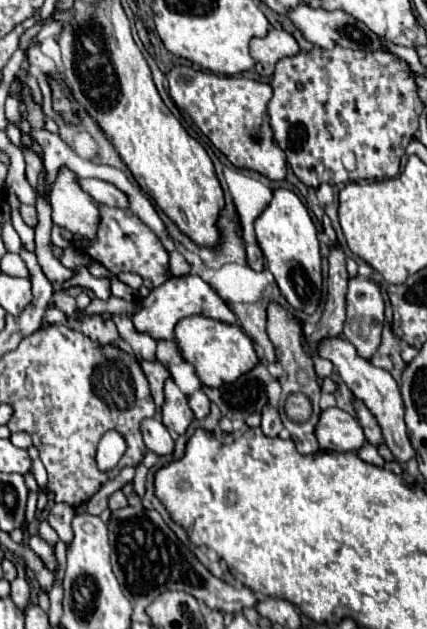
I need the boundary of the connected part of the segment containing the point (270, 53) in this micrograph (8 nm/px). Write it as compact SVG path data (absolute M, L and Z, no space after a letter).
M270 29L264 37L254 37L250 41L250 55L256 61L256 71L262 77L270 77L274 73L274 65L282 57L296 55L298 51L296 39L282 29Z

